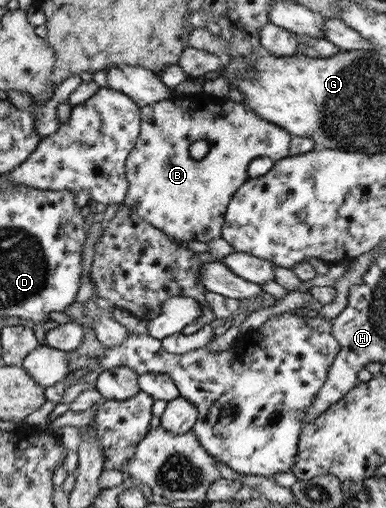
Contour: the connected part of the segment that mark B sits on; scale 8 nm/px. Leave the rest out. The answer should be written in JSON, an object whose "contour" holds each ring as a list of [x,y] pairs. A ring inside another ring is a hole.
{"contour":[[[192,96],[188,98],[164,99],[140,109],[139,133],[124,162],[124,177],[128,184],[127,194],[122,204],[128,205],[138,216],[161,230],[166,236],[172,236],[182,244],[189,246],[193,241],[208,243],[220,237],[223,214],[234,192],[246,182],[246,168],[250,160],[266,156],[272,161],[288,156],[291,134],[275,124],[270,124],[256,116],[243,102],[230,102],[232,108],[226,114],[210,114],[206,104],[196,108]],[[196,140],[204,140],[208,145],[206,154],[199,160],[188,155],[188,146]]]}

